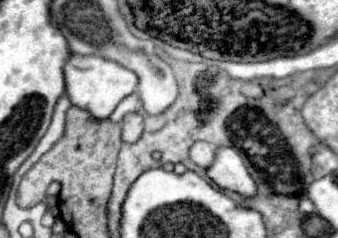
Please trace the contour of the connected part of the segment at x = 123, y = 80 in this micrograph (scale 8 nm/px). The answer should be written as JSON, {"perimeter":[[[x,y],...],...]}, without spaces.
{"perimeter":[[[73,54],[71,60],[67,62],[65,76],[67,76],[67,96],[73,102],[73,106],[87,110],[91,116],[95,116],[99,120],[109,118],[111,112],[117,108],[117,104],[123,98],[127,98],[129,94],[135,94],[137,86],[139,86],[139,78],[135,72],[123,68],[121,64],[109,62],[101,56]]]}

